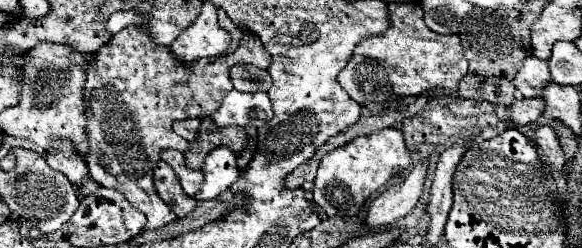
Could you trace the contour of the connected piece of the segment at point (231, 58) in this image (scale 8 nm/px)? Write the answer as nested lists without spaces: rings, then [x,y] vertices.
[[[125,27],[111,39],[111,45],[103,45],[93,55],[85,79],[89,151],[83,159],[91,179],[103,187],[117,189],[135,209],[145,213],[145,229],[157,229],[177,219],[153,185],[153,169],[161,159],[159,153],[163,149],[185,153],[189,147],[183,137],[173,133],[171,123],[213,115],[223,97],[233,89],[229,71],[237,63],[251,63],[259,69],[267,69],[271,55],[259,37],[247,31],[233,55],[199,59],[187,67],[175,61],[169,47],[153,43],[139,27]]]

